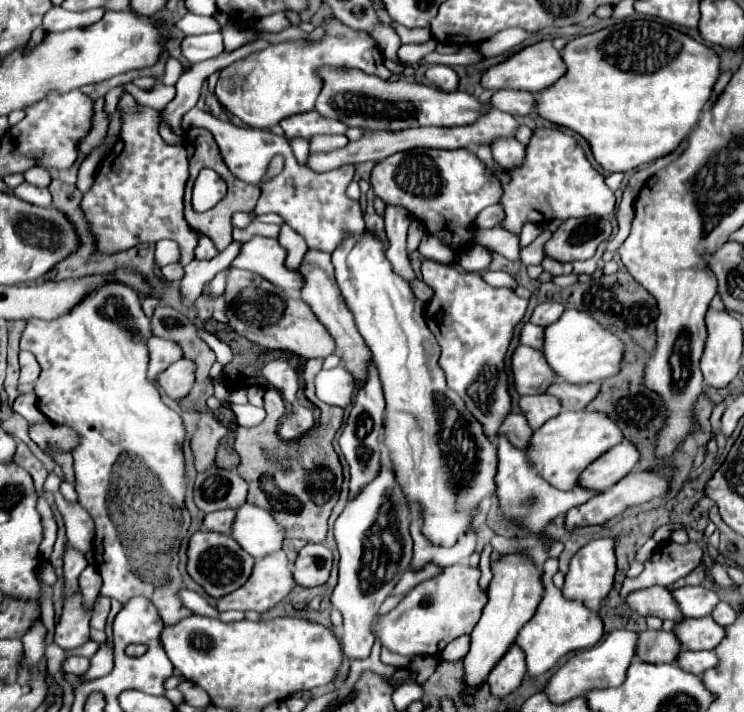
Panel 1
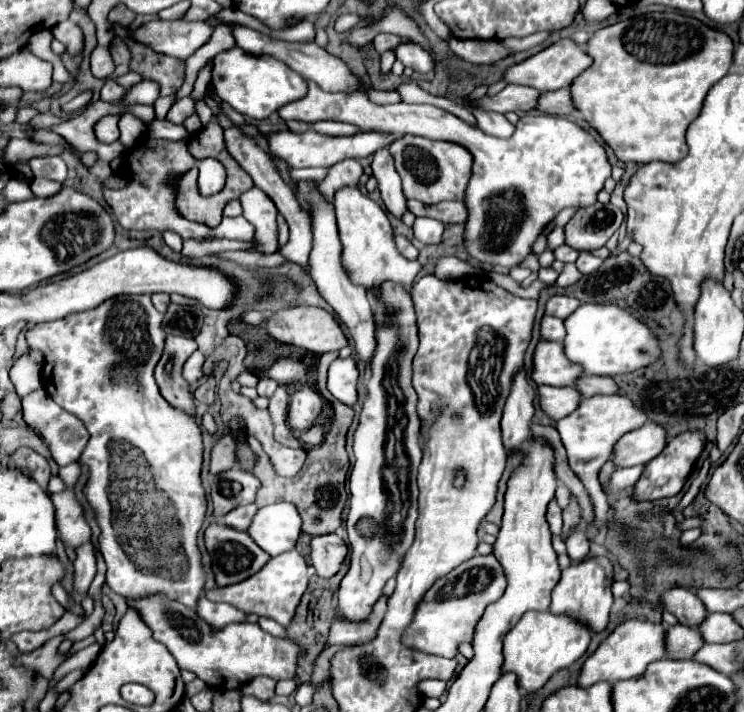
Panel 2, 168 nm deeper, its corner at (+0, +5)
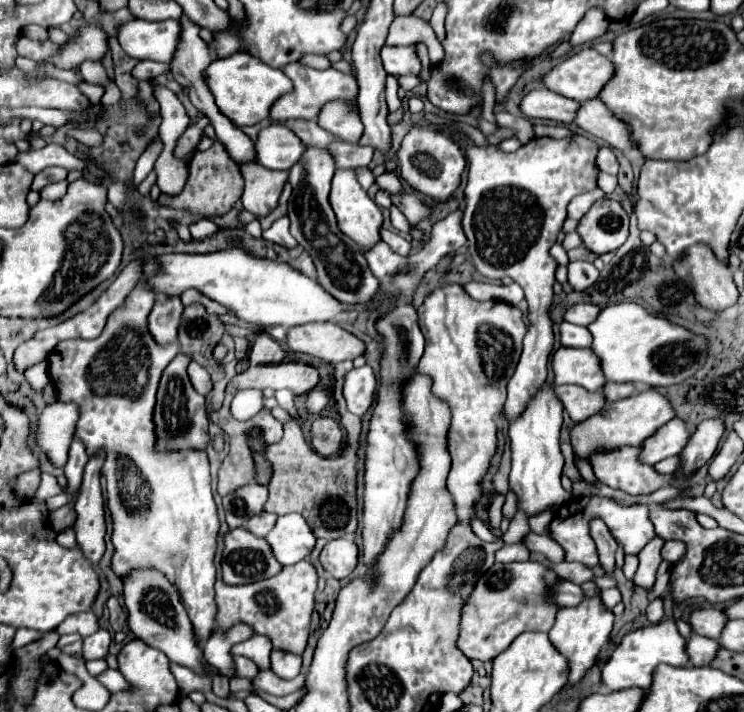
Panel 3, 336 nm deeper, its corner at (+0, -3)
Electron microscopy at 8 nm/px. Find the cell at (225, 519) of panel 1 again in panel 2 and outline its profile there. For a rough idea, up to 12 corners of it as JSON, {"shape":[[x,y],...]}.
{"shape":[[257,504],[235,508],[225,516],[225,524],[247,530],[257,512]]}

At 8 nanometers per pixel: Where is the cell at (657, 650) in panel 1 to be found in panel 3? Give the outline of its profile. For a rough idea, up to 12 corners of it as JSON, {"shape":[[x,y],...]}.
{"shape":[[689,636],[687,654],[693,666],[707,666],[719,642]]}

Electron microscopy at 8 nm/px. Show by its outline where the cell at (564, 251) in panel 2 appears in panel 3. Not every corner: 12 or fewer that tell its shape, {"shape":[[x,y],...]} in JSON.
{"shape":[[585,246],[567,252],[569,262],[593,262],[597,256]]}

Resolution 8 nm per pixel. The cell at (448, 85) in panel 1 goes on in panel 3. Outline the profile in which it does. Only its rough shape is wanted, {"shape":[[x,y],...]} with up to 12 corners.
{"shape":[[415,44],[383,46],[385,72],[417,76]]}

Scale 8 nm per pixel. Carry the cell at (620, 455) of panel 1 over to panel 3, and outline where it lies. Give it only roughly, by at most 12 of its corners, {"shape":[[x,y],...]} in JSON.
{"shape":[[673,418],[649,440],[639,460],[653,466],[685,448],[685,422]]}

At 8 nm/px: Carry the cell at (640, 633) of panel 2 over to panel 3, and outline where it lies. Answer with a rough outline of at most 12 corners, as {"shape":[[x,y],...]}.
{"shape":[[671,608],[629,632],[603,666],[611,690],[649,688],[659,664],[687,666]]}

